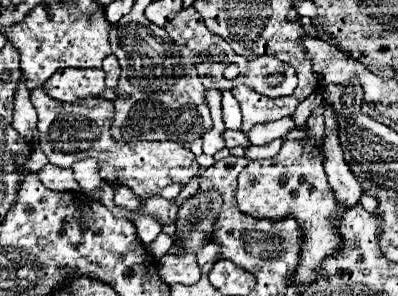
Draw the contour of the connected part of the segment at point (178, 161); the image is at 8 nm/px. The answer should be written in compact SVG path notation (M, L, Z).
M41 88L31 92L31 102L39 114L39 146L55 166L73 164L91 152L101 170L101 178L113 186L127 186L139 198L161 194L161 190L173 182L187 184L199 170L195 154L185 150L179 142L115 142L111 140L113 102L103 98L83 98L73 104L65 104L49 98Z

